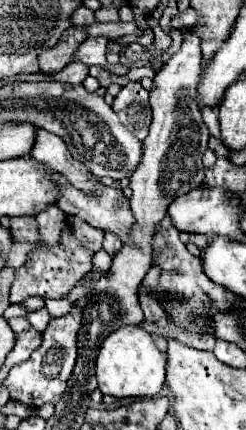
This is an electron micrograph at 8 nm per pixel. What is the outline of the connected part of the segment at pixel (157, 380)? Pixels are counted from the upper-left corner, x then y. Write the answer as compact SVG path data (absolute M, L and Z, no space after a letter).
M140 325L120 327L112 331L98 353L96 359L96 379L98 389L112 397L156 397L164 387L166 357L154 345L154 339Z

